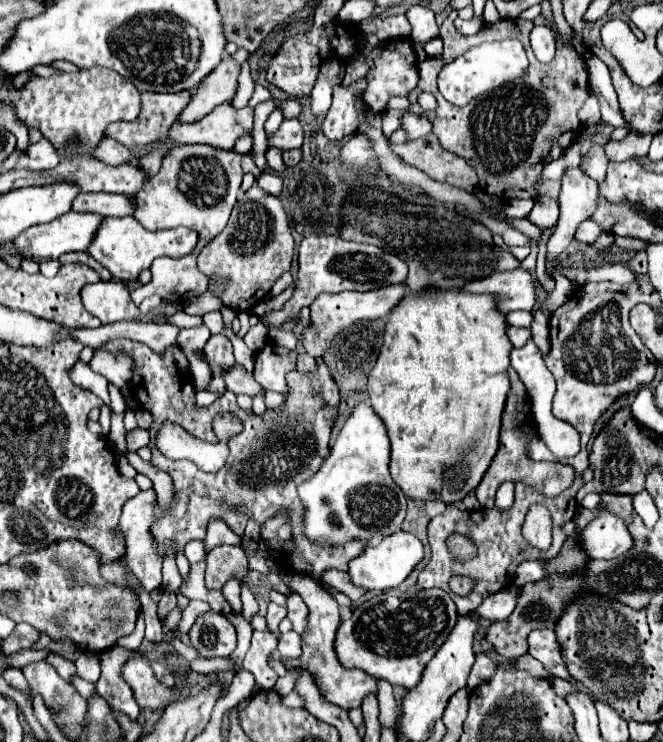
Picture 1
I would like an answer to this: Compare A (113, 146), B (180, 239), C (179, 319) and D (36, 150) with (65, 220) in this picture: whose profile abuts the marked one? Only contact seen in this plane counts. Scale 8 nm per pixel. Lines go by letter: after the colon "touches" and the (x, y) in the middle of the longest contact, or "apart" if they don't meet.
A: apart
B: touches (94, 234)
C: apart
D: apart

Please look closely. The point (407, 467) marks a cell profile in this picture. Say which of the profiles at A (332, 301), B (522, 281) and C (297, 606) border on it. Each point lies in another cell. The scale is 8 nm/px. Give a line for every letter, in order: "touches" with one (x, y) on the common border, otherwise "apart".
A: touches (396, 306)
B: touches (488, 294)
C: apart

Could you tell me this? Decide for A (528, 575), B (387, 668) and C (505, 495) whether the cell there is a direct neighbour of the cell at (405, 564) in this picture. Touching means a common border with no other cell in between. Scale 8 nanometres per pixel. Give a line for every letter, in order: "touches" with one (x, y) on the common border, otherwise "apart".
A: apart
B: touches (388, 588)
C: apart

